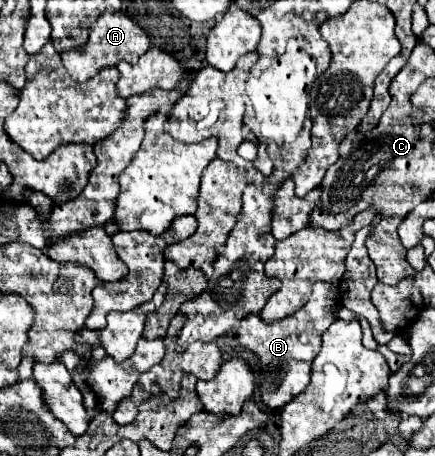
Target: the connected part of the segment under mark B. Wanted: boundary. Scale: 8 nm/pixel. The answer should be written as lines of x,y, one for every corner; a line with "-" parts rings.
314,283
314,289
312,289
312,295
308,299
308,303
298,309
298,313
282,319
282,321
274,321
274,323
266,323
260,319
260,315
256,313
250,313
250,317
244,317
240,321
240,327
238,327
238,341
244,349
252,351
258,355
260,363
262,363
262,379
260,379
260,395
264,399
264,403
268,405
268,409
276,411
276,409
282,409
288,401
292,401
296,395
300,395
308,381
310,381
310,365
314,361
314,357
318,355
318,349
320,349
320,343
322,343
322,333
330,327
330,323
334,321
334,289
326,283

